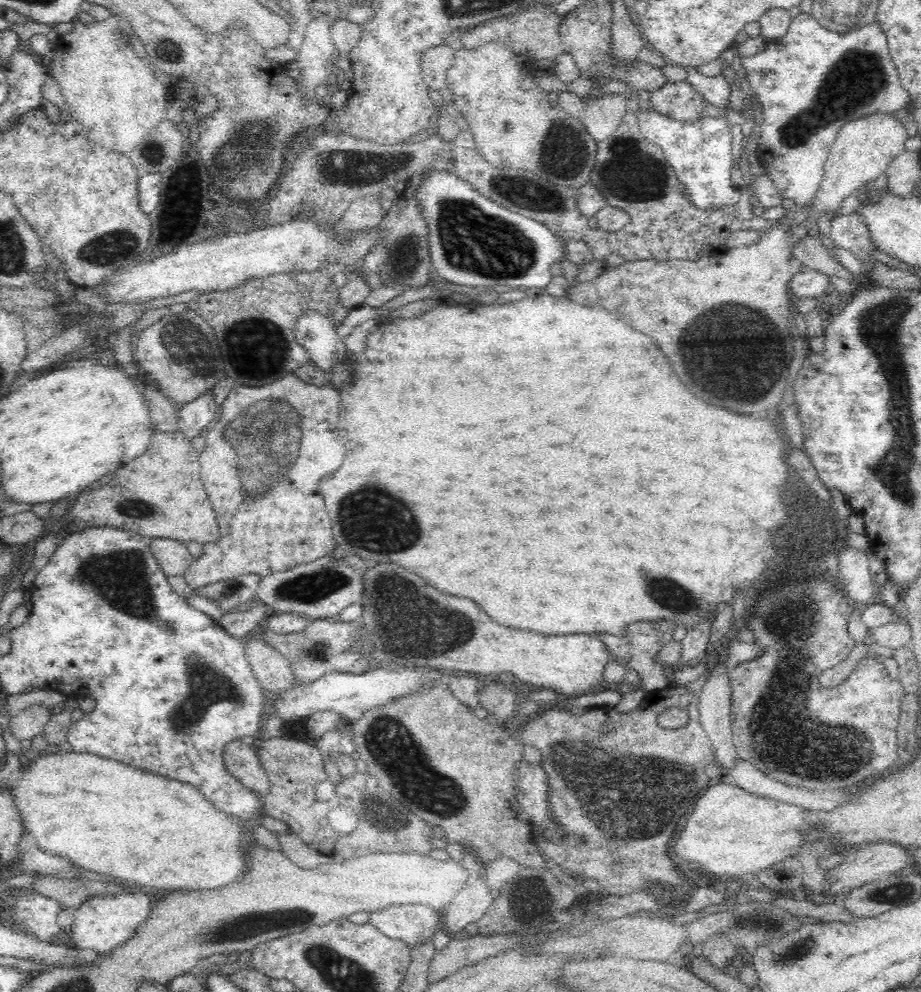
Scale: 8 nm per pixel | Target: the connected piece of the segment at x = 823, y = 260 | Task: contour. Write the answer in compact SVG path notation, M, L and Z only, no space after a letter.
M806 235L792 248L794 259L807 270L814 270L830 277L838 277L851 283L859 280L848 269L842 267L832 257L832 251L820 239Z

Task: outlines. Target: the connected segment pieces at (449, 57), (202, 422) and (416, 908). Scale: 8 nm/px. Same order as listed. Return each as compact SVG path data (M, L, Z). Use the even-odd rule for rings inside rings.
M445 44L428 48L422 54L421 70L424 81L434 90L447 89L447 71L453 64L455 50Z
M210 392L202 394L196 400L179 405L178 428L191 442L204 428L210 428L218 419L220 407L215 403L215 396Z
M423 904L382 908L370 913L370 923L388 938L401 940L411 949L422 940L432 940L436 930L443 929L442 913Z

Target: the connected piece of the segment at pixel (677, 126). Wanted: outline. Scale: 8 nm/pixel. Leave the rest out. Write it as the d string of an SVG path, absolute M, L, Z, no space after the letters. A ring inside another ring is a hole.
M652 108L638 114L639 129L648 142L659 146L675 170L685 194L696 208L720 210L741 199L742 191L732 186L732 134L726 117L706 116L693 121L679 121Z

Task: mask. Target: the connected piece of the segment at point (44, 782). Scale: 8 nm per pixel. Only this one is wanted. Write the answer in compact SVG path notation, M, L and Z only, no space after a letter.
M60 752L54 755L50 754L49 756L44 756L44 758L33 760L30 766L22 769L24 776L14 783L14 788L10 786L11 792L13 792L14 796L18 796L16 804L18 804L20 812L22 812L24 826L28 828L28 832L38 842L35 846L48 851L50 855L58 854L58 856L66 856L66 858L70 858L74 864L78 864L84 870L109 874L118 880L122 880L122 882L126 882L126 885L145 890L146 888L162 888L162 890L212 890L212 888L228 886L228 884L236 882L240 876L243 876L247 857L245 856L246 843L242 840L245 828L240 826L241 821L226 814L226 812L221 812L216 806L212 805L212 802L208 802L208 798L206 798L204 793L198 791L198 788L194 788L190 784L154 775L116 760L74 752L71 754L61 754Z

